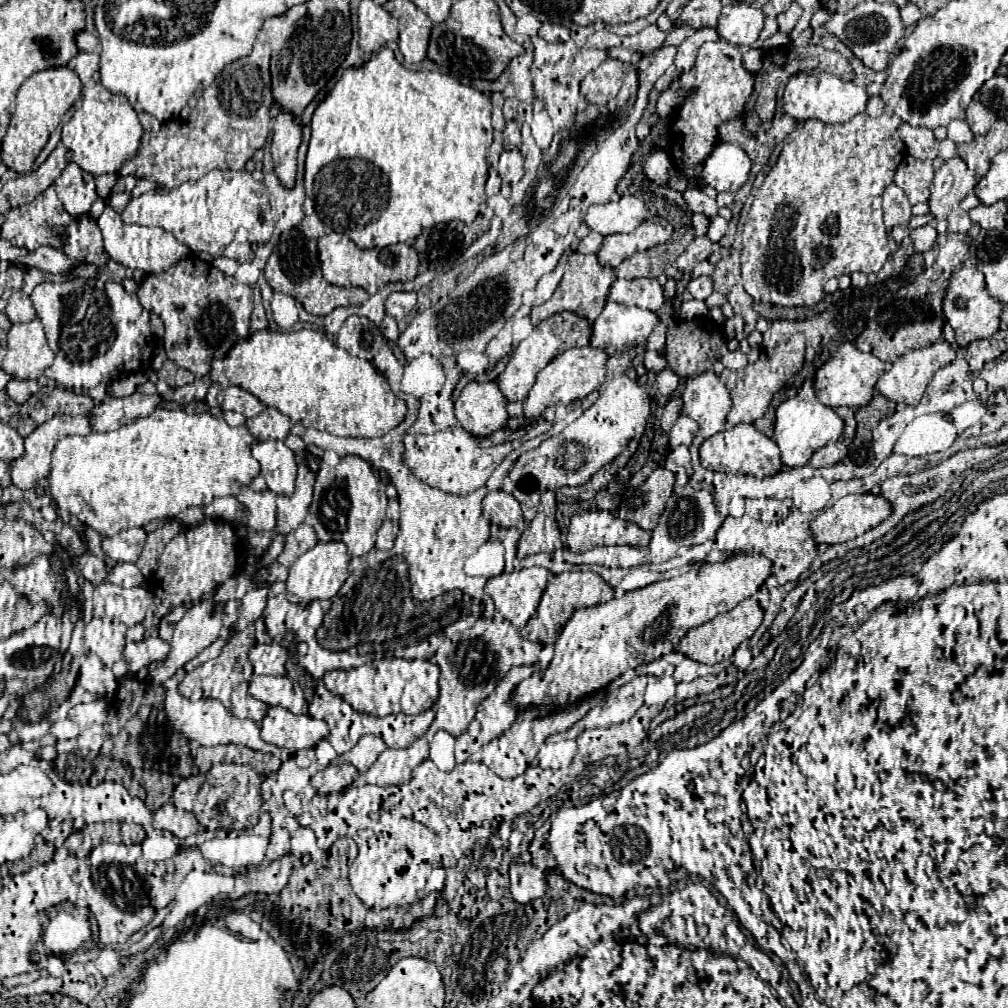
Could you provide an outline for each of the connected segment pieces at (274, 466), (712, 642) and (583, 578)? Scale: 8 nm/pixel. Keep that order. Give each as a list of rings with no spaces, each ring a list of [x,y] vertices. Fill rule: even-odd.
[[[264,440],[250,446],[252,458],[260,462],[260,474],[264,476],[268,490],[288,496],[294,492],[296,460],[294,452],[286,448],[282,440]]]
[[[746,598],[734,610],[720,614],[714,620],[702,624],[698,628],[688,630],[688,634],[680,640],[678,652],[682,652],[684,656],[688,656],[696,662],[702,662],[702,664],[718,664],[722,660],[728,660],[728,658],[732,658],[738,644],[748,640],[758,630],[758,626],[762,624],[762,618],[764,618],[764,610],[758,606],[758,600]]]
[[[572,570],[572,572],[562,572],[552,576],[550,584],[544,590],[544,596],[538,604],[536,614],[528,620],[526,632],[528,632],[528,640],[538,642],[538,644],[554,644],[564,622],[572,616],[572,612],[581,607],[592,607],[602,602],[608,602],[614,598],[614,590],[594,572],[590,570]]]

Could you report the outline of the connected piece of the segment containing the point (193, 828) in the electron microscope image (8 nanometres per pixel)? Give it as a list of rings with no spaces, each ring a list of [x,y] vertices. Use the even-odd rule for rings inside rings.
[[[164,804],[162,808],[158,808],[154,812],[152,828],[156,828],[156,830],[168,830],[176,838],[186,838],[186,836],[196,834],[200,830],[200,824],[192,816],[192,812],[178,810],[172,804]]]

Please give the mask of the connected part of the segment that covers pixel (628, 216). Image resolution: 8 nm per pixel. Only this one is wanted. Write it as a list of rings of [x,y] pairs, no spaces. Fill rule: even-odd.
[[[622,194],[614,202],[590,206],[584,214],[584,224],[602,236],[618,232],[634,232],[648,218],[644,202],[632,194]]]

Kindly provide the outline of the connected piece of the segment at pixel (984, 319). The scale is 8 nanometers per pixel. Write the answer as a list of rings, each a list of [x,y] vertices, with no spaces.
[[[966,262],[958,272],[952,274],[950,284],[946,288],[946,296],[944,296],[944,316],[946,322],[952,326],[952,330],[956,332],[956,342],[958,346],[966,346],[972,340],[978,338],[988,338],[998,330],[998,316],[1002,312],[1004,304],[996,302],[984,284],[984,274],[970,262]]]

